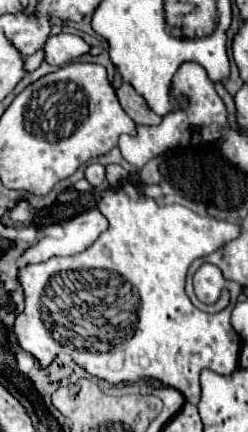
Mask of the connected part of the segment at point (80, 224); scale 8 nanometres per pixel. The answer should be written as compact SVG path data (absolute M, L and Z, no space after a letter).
M97 210L83 212L63 224L65 234L61 238L41 238L35 246L27 248L21 256L21 264L39 264L53 256L73 256L89 248L101 232L105 232L107 220Z

